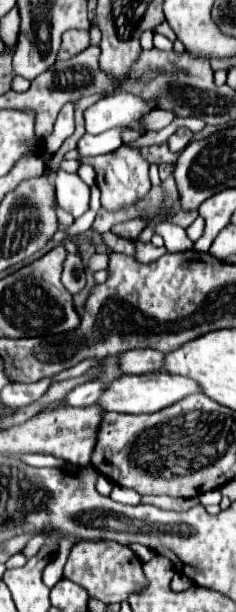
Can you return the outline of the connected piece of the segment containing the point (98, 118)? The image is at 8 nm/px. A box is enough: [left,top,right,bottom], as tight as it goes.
[85,91,157,135]

